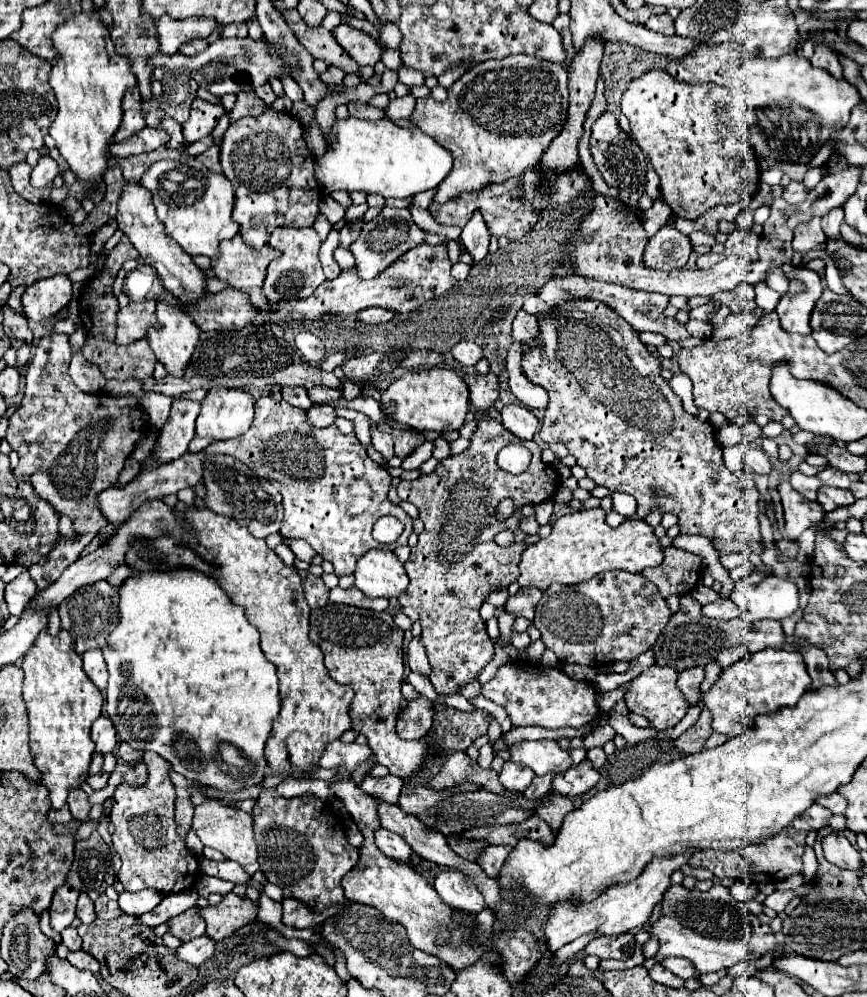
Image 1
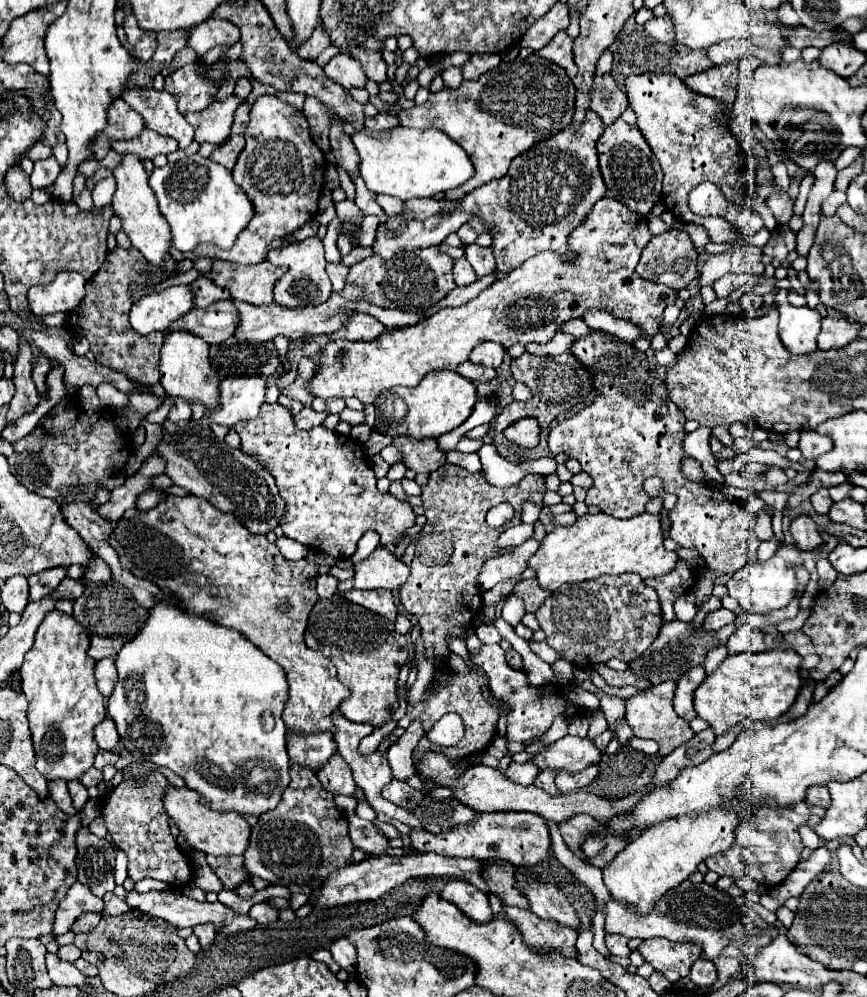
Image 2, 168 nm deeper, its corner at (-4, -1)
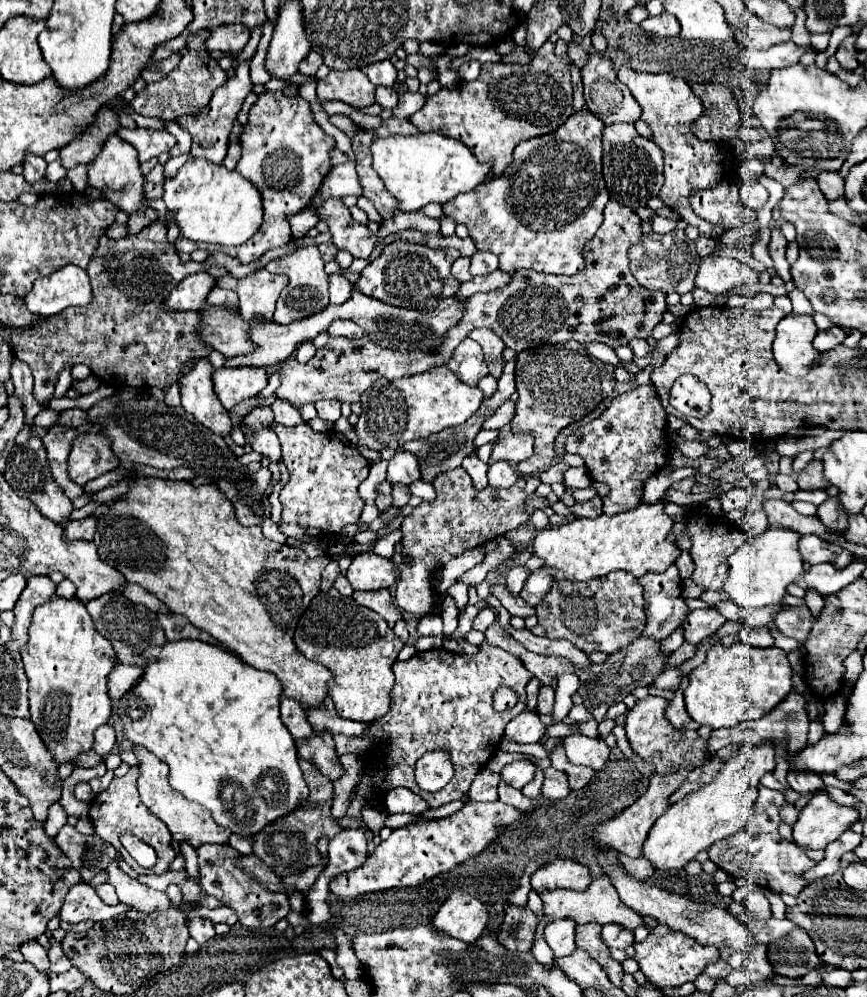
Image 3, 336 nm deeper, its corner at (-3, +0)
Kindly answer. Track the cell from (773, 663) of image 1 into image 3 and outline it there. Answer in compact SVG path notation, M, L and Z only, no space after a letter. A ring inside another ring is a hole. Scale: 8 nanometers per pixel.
M737 641L731 647L715 643L707 651L703 665L691 671L689 687L685 689L685 707L693 721L699 725L735 727L741 721L761 719L771 713L793 689L791 665L787 653L777 647L753 649L743 641Z

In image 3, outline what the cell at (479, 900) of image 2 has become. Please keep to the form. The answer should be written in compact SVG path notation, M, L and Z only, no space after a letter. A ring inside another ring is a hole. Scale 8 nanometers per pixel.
M453 889L449 893L433 919L435 929L441 929L449 937L461 939L465 943L481 937L487 925L489 913L485 905L459 889Z

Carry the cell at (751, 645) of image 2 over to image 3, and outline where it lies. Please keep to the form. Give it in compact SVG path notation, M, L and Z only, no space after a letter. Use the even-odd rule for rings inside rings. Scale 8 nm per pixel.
M743 625L743 629L739 631L739 639L743 643L753 645L753 647L771 647L773 645L773 637L771 637L767 627L749 627L749 625Z

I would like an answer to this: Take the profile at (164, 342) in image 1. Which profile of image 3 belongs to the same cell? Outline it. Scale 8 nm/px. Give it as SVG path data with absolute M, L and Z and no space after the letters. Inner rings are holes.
M199 357L193 361L195 363L191 371L179 377L181 405L187 413L191 413L205 427L213 429L217 435L229 435L229 413L225 413L221 401L213 391L213 365L207 357Z

